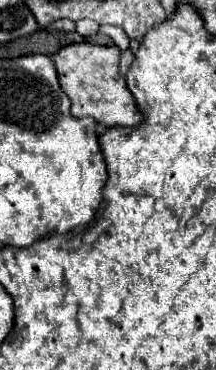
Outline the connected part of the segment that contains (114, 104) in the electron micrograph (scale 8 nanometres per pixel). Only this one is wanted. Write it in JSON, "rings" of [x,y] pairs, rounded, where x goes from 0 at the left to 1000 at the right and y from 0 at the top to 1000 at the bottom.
{"rings":[[[338,116],[292,127],[264,149],[245,149],[282,241],[329,268],[329,305],[347,316],[431,316],[449,332],[486,343],[606,343],[662,327],[653,300],[634,295],[606,246],[588,241],[579,208],[551,197],[551,154],[560,138],[542,122],[431,122],[431,116]]]}

